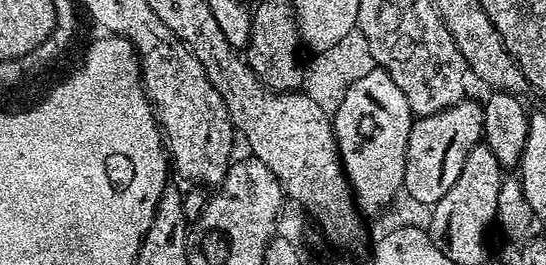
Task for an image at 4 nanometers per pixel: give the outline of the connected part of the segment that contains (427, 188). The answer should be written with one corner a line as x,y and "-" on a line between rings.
472,98
460,100
439,114
416,117
407,138
404,195
409,195
417,204
437,204
439,198
443,198
443,194
455,186
455,178
459,178
459,170
463,170
467,154
471,154
474,146
482,143
482,130
483,107

